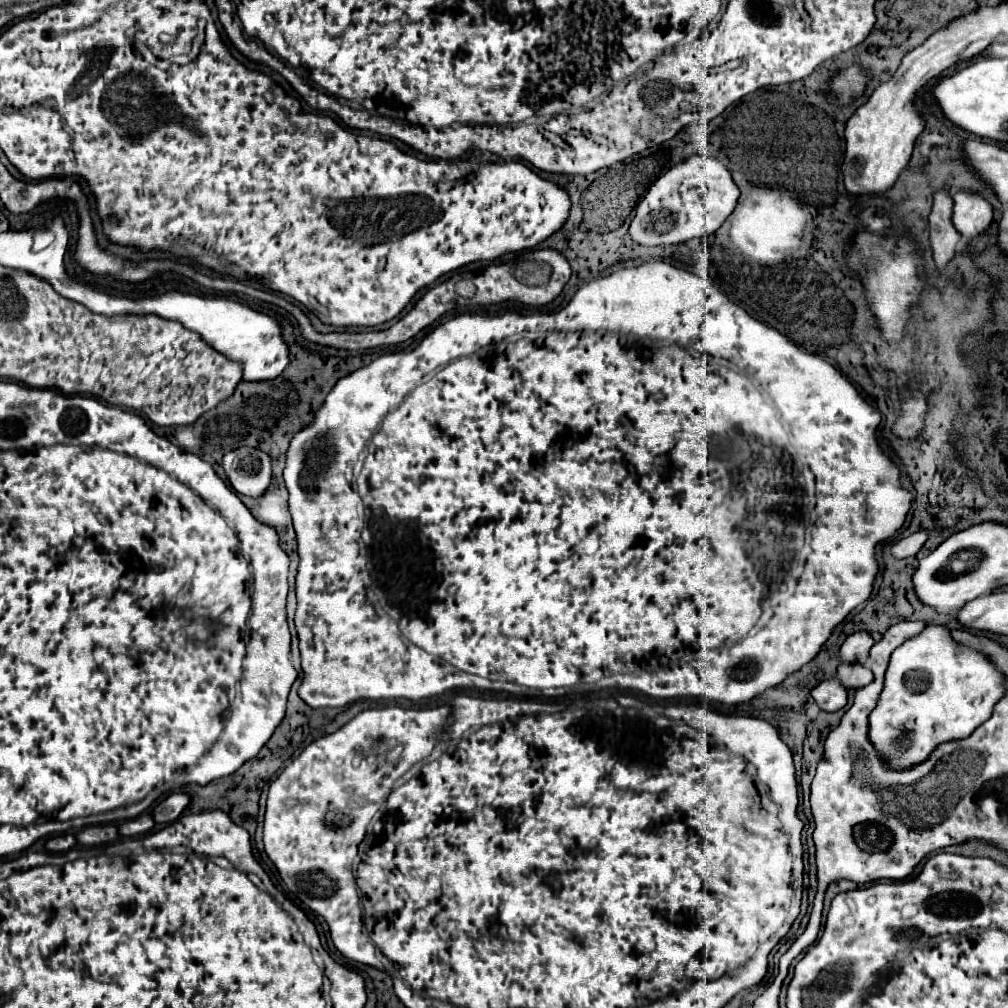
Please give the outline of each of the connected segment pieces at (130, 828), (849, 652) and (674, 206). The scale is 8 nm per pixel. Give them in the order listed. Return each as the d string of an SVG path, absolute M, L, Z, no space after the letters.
M140 815L136 819L130 819L122 825L118 825L118 831L120 831L122 837L138 837L138 835L144 835L144 833L152 831L154 825L156 823L154 823L152 815Z
M856 631L840 647L840 659L844 663L862 663L864 665L872 645L874 645L874 639L868 631Z
M698 153L670 167L652 183L644 199L636 207L630 235L640 245L674 245L692 237L704 237L716 231L734 211L740 189L730 171L712 155Z

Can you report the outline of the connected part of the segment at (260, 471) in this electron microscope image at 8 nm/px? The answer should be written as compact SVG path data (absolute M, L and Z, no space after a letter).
M238 447L224 455L224 471L236 493L260 497L272 481L272 457L260 449Z

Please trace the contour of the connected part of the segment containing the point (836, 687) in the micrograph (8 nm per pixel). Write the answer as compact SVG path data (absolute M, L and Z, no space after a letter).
M834 677L834 679L828 679L828 681L822 681L820 685L816 685L812 689L812 697L814 701L818 703L818 707L822 711L838 711L842 707L846 707L846 701L848 701L848 689Z

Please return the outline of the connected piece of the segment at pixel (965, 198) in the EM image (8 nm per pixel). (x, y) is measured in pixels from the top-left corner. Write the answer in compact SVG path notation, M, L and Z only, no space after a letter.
M958 191L954 195L952 223L964 237L976 237L992 223L992 205L980 193Z

